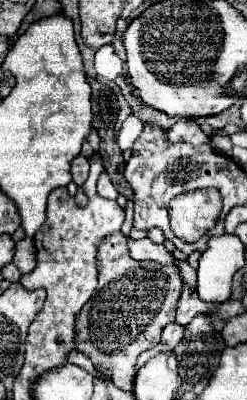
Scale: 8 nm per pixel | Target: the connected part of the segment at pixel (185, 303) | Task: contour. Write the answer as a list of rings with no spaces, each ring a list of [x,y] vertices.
[[[183,285],[183,295],[181,295],[181,299],[179,299],[179,307],[177,307],[177,323],[179,325],[187,325],[193,317],[197,317],[197,315],[201,315],[201,313],[205,313],[205,311],[209,311],[213,305],[209,305],[209,303],[205,303],[205,301],[201,301],[195,293],[191,293],[189,291],[189,287],[187,285]]]

